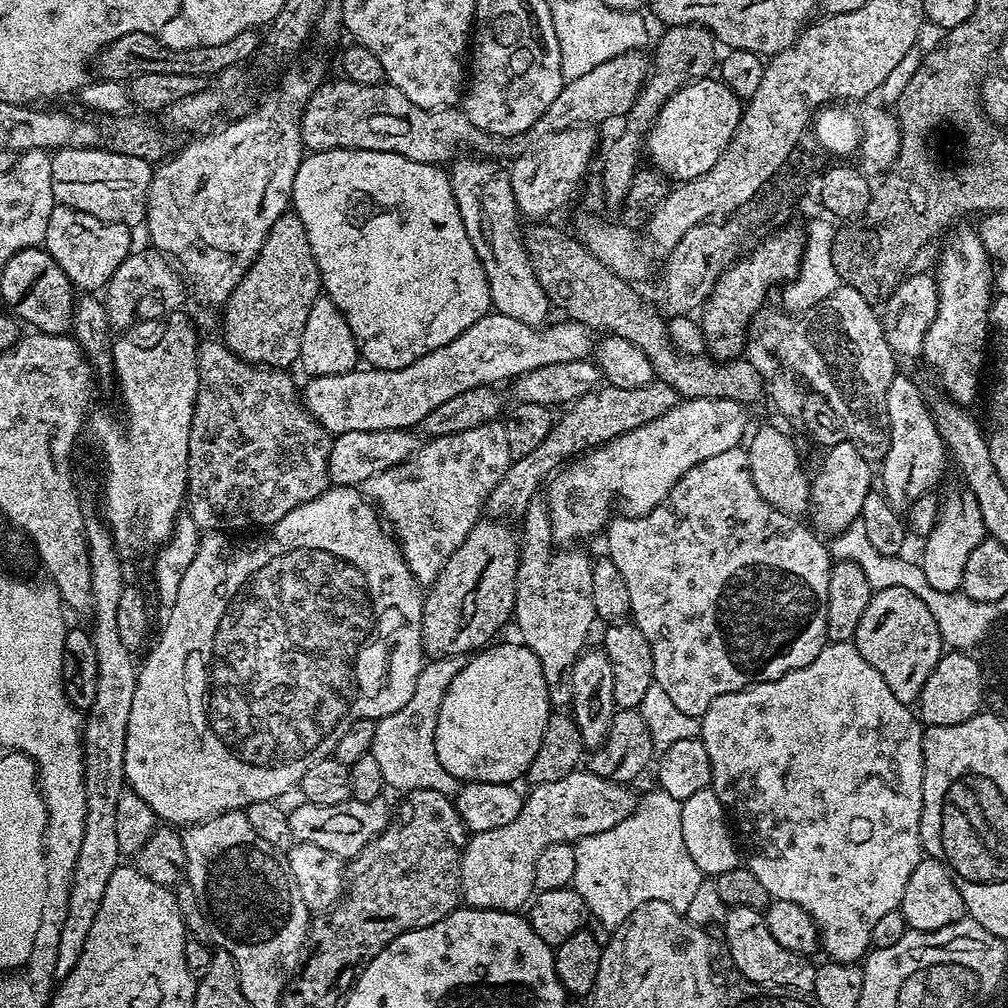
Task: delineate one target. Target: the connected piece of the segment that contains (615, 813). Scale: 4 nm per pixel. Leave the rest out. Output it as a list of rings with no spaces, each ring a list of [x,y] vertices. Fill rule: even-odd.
[[[587,770],[566,774],[566,778],[559,782],[535,785],[532,793],[524,796],[524,805],[522,810],[518,810],[518,818],[514,818],[514,822],[498,826],[498,830],[482,830],[467,837],[464,851],[460,853],[460,895],[463,903],[469,908],[519,913],[534,896],[534,866],[538,863],[538,854],[551,844],[575,845],[582,838],[590,838],[590,834],[602,834],[602,830],[610,830],[610,826],[622,822],[622,818],[636,808],[638,796],[632,790],[627,784],[618,784]]]

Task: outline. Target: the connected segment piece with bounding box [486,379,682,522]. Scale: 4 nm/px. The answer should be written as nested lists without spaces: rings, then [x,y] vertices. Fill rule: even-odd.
[[[653,379],[651,384],[638,386],[634,390],[600,386],[585,396],[573,400],[563,409],[564,412],[555,417],[550,434],[531,454],[513,460],[506,470],[502,482],[494,486],[486,505],[486,512],[493,520],[501,522],[519,521],[532,500],[537,499],[536,492],[563,465],[581,454],[587,453],[602,444],[609,444],[623,432],[634,430],[646,422],[654,422],[666,414],[675,404],[679,404],[682,397],[674,390],[674,386],[666,386],[666,382]]]

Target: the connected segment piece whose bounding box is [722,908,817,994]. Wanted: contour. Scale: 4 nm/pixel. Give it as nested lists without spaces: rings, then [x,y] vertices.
[[[730,908],[722,921],[724,940],[732,955],[732,964],[752,984],[773,984],[773,989],[787,990],[792,994],[811,993],[814,986],[815,963],[806,956],[799,956],[786,946],[778,946],[778,941],[770,935],[764,921],[764,914],[758,908]]]

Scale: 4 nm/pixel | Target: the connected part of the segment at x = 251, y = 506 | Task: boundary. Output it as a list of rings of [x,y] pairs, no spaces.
[[[201,339],[198,344],[198,355],[196,358],[198,366],[198,390],[196,401],[192,407],[192,421],[190,422],[190,446],[188,447],[188,495],[186,497],[186,512],[192,516],[200,530],[204,532],[227,533],[227,528],[233,528],[240,532],[243,528],[271,529],[290,510],[310,502],[321,496],[330,486],[328,478],[328,455],[332,449],[333,437],[330,433],[308,412],[302,399],[301,389],[296,388],[294,381],[288,377],[289,373],[283,368],[269,368],[258,364],[251,364],[242,358],[238,358],[228,347],[224,345],[223,339],[216,340]]]

